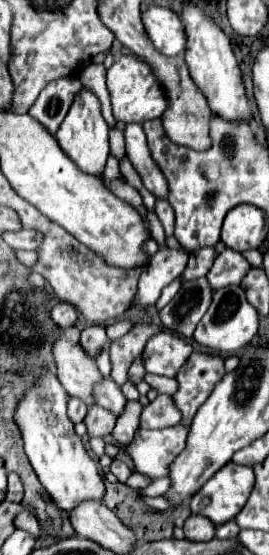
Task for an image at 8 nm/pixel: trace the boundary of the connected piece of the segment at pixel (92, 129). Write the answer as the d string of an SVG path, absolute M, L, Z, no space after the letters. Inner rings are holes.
M82 90L80 96L76 96L70 112L66 114L64 122L60 124L58 132L56 132L56 140L60 144L60 148L64 150L64 154L84 172L90 176L100 178L106 166L106 160L110 156L110 146L108 146L108 124L104 122L102 114L100 114L100 102L98 98L90 92L90 90Z

